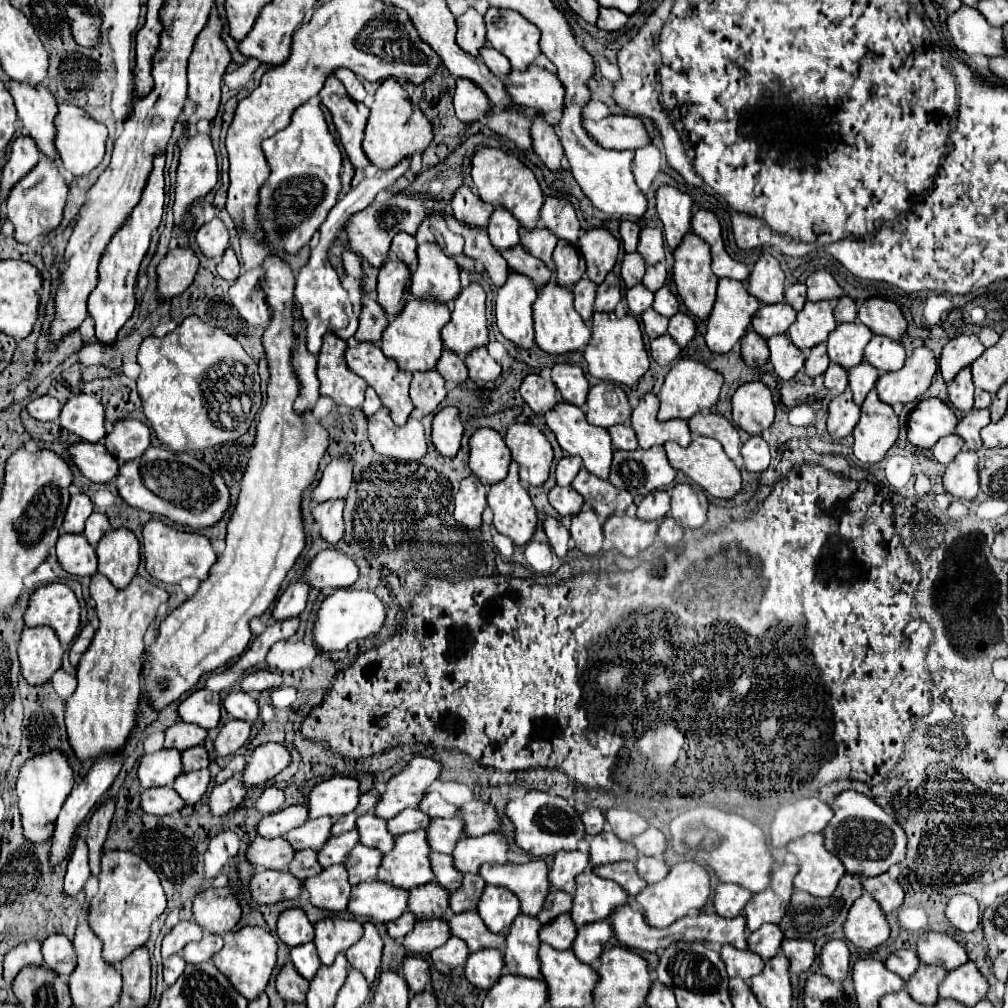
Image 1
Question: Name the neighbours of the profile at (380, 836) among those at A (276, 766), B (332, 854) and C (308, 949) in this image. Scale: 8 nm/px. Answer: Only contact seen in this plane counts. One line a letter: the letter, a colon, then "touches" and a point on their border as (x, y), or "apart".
A: apart
B: touches (358, 835)
C: apart

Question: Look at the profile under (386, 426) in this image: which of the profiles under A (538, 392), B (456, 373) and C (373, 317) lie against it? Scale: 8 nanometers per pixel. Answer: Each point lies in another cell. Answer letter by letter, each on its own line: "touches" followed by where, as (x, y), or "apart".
A: apart
B: apart
C: apart

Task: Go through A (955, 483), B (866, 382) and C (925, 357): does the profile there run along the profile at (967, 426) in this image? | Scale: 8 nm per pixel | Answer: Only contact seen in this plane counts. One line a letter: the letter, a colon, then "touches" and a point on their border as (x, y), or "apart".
A: touches (972, 449)
B: apart
C: apart

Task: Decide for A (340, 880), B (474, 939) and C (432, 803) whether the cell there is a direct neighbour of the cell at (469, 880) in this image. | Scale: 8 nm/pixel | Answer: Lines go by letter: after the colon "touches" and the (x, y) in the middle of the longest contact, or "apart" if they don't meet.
A: apart
B: touches (463, 911)
C: apart

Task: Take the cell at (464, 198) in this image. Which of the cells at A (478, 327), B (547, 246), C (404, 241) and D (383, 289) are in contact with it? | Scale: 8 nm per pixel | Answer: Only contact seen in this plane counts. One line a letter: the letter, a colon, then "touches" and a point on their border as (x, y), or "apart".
A: apart
B: apart
C: apart
D: apart

